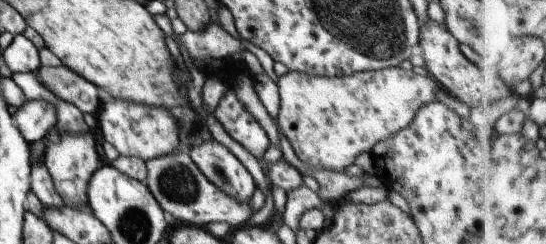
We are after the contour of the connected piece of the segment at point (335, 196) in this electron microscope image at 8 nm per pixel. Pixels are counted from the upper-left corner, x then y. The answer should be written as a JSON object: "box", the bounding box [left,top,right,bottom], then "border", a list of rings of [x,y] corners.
{"box":[278,129,363,204],"border":[[[278,129],[279,139],[281,145],[281,152],[284,160],[291,164],[295,169],[299,170],[302,176],[311,175],[314,177],[319,185],[320,191],[317,194],[323,201],[329,201],[334,204],[343,200],[343,197],[354,189],[363,186],[363,181],[355,176],[345,175],[343,172],[334,172],[321,168],[312,168],[307,164],[301,162],[297,157],[293,147],[290,146],[288,139]]]}

